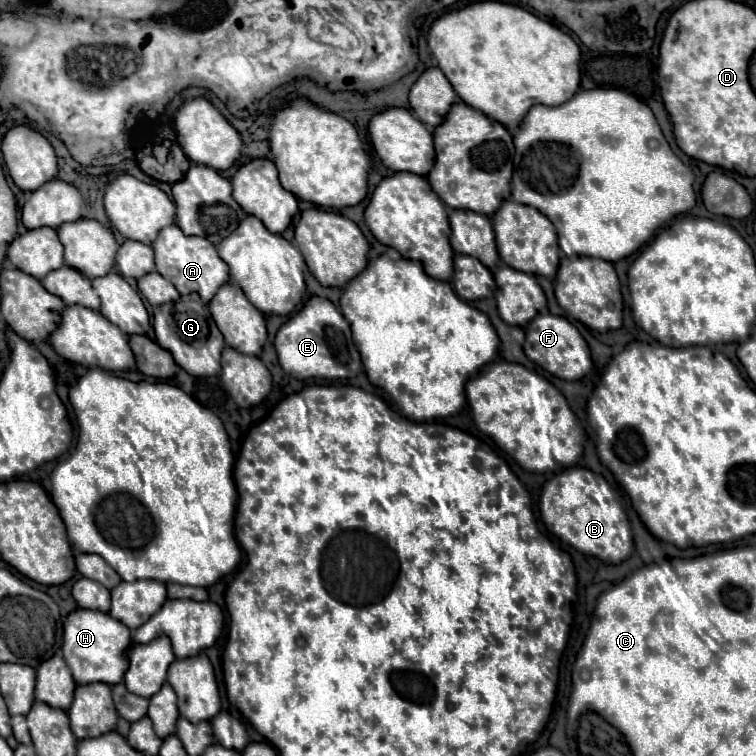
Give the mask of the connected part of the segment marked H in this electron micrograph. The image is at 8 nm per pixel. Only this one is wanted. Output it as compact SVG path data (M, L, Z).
M76 609L64 621L62 653L76 683L104 681L108 685L114 685L122 681L122 675L128 669L128 661L124 653L130 641L132 641L130 629L124 623L112 619L108 613L100 613L92 609Z

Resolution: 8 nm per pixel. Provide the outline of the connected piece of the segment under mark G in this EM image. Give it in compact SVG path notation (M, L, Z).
M196 293L182 295L178 301L158 305L154 309L154 331L160 347L168 349L174 361L194 377L210 377L220 371L220 353L224 349L224 335L212 321L208 305Z

